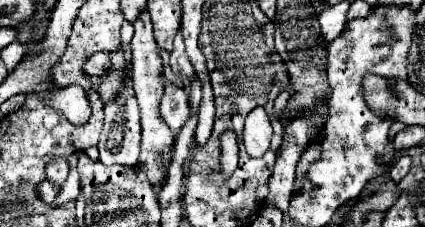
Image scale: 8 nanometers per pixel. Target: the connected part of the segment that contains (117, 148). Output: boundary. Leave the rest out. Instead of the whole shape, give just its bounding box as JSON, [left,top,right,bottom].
[98,21,140,165]

